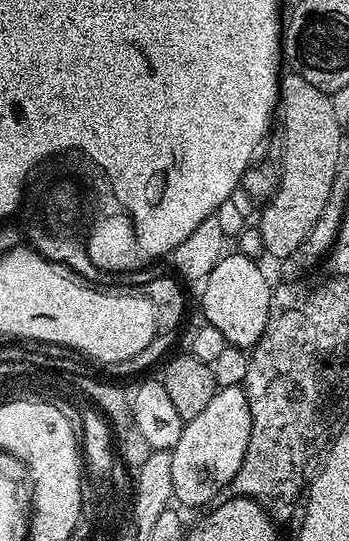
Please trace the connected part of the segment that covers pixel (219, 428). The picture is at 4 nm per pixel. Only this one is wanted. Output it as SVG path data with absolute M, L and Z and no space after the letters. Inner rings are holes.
M222 386L215 396L211 396L207 408L203 408L195 420L186 422L179 436L179 444L173 446L168 464L173 481L173 498L181 501L182 507L208 507L221 489L229 488L247 456L252 419L244 389L240 386Z

